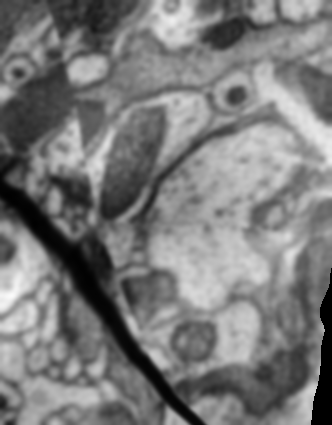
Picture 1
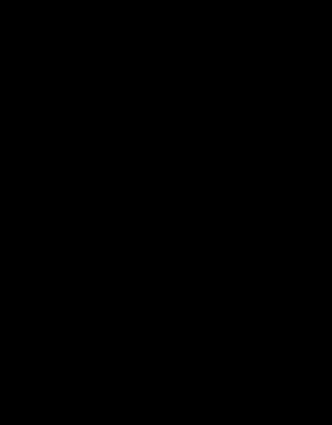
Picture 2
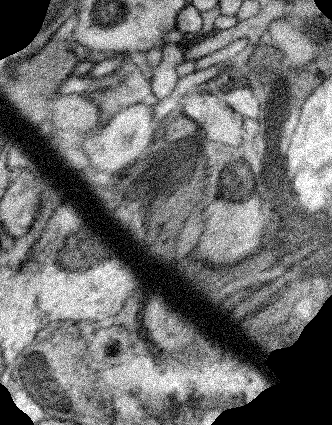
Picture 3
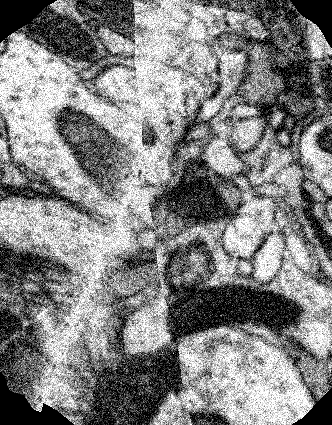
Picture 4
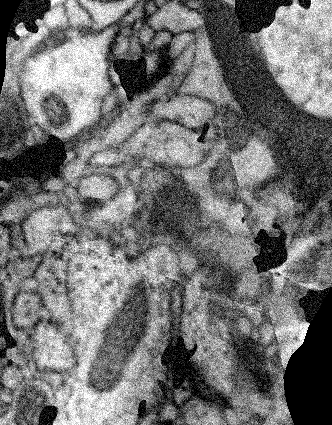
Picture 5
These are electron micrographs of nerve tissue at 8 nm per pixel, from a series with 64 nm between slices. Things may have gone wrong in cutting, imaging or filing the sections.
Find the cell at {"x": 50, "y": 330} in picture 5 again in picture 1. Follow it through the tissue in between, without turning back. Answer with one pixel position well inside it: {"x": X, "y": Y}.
{"x": 87, "y": 69}

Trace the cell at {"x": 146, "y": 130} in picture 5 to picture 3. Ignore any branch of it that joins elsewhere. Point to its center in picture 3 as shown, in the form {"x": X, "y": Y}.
{"x": 222, "y": 123}

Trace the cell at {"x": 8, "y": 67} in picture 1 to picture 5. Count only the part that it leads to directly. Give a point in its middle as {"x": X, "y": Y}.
{"x": 26, "y": 306}

